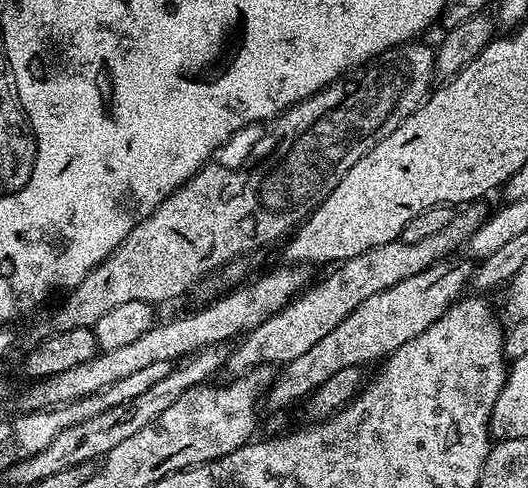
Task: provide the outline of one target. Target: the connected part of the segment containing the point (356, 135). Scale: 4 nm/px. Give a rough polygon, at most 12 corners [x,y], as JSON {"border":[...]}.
{"border":[[388,48],[209,162],[80,285],[51,331],[159,306],[287,237],[428,99]]}

